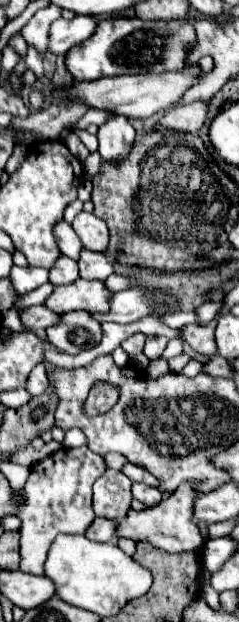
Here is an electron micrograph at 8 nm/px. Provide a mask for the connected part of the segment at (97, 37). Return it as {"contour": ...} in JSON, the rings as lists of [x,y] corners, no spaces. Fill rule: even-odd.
{"contour":[[[108,18],[100,20],[94,34],[66,54],[66,66],[74,80],[96,80],[120,74],[160,74],[176,72],[188,66],[188,50],[196,42],[194,26],[184,20],[140,20],[140,18]]]}

